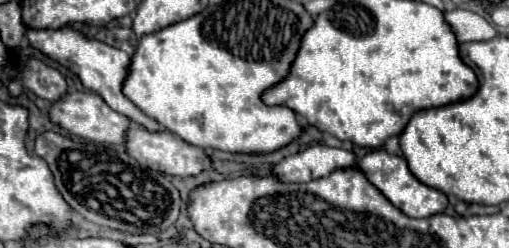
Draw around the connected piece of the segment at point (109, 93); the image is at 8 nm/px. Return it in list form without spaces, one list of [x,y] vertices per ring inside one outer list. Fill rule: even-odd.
[[[63,27],[63,29],[27,29],[27,39],[37,51],[41,51],[41,53],[49,55],[51,59],[57,59],[59,63],[67,65],[81,79],[81,83],[87,89],[99,93],[113,111],[129,117],[133,123],[137,123],[137,125],[141,125],[149,131],[161,131],[161,125],[155,119],[141,113],[141,109],[135,107],[123,95],[123,83],[125,83],[125,79],[129,75],[129,67],[131,67],[131,55],[129,53],[125,53],[121,49],[115,49],[111,45],[105,45],[101,41],[95,41],[95,39],[87,39],[81,33],[73,31],[71,27]]]

